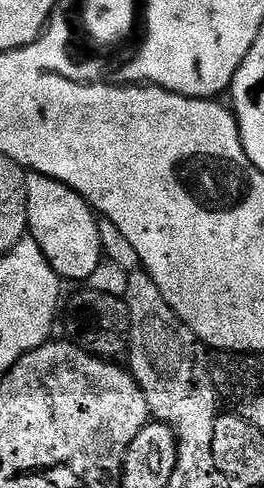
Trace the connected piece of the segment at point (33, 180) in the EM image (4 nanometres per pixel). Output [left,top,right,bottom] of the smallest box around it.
[26,172,102,282]

